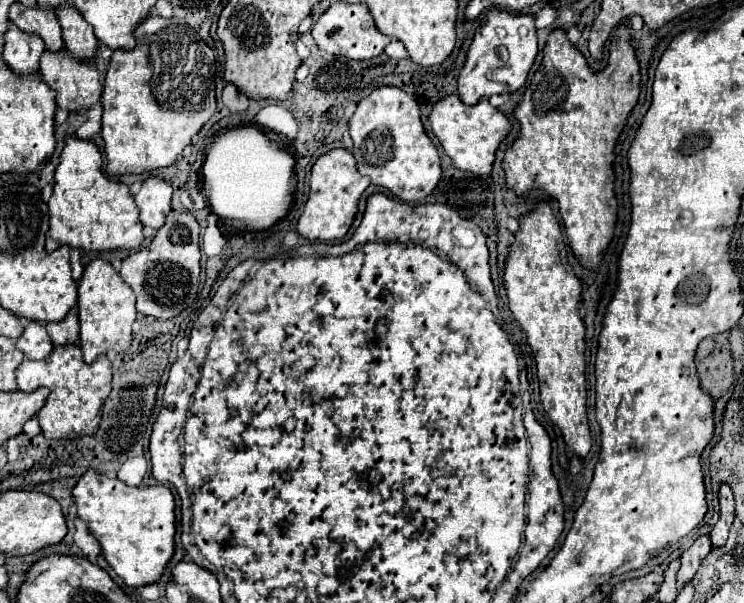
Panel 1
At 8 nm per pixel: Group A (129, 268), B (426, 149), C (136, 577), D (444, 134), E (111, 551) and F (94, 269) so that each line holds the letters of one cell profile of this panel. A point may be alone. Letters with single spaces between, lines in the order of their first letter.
A
B
C E
D
F

